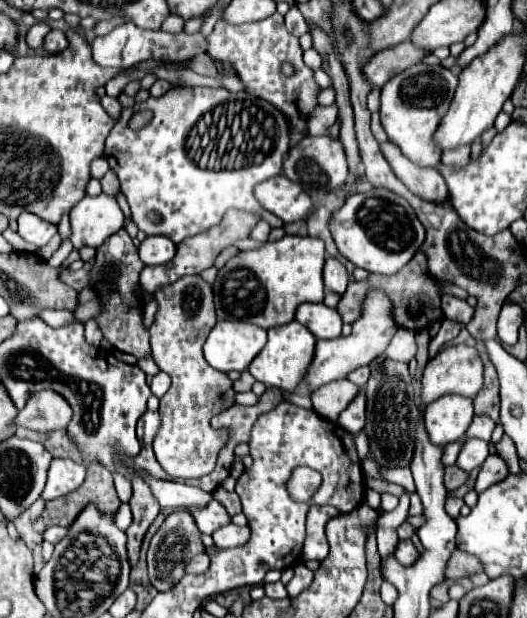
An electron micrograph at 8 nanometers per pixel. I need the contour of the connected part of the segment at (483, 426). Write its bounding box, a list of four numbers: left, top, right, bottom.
[467,416,495,442]

